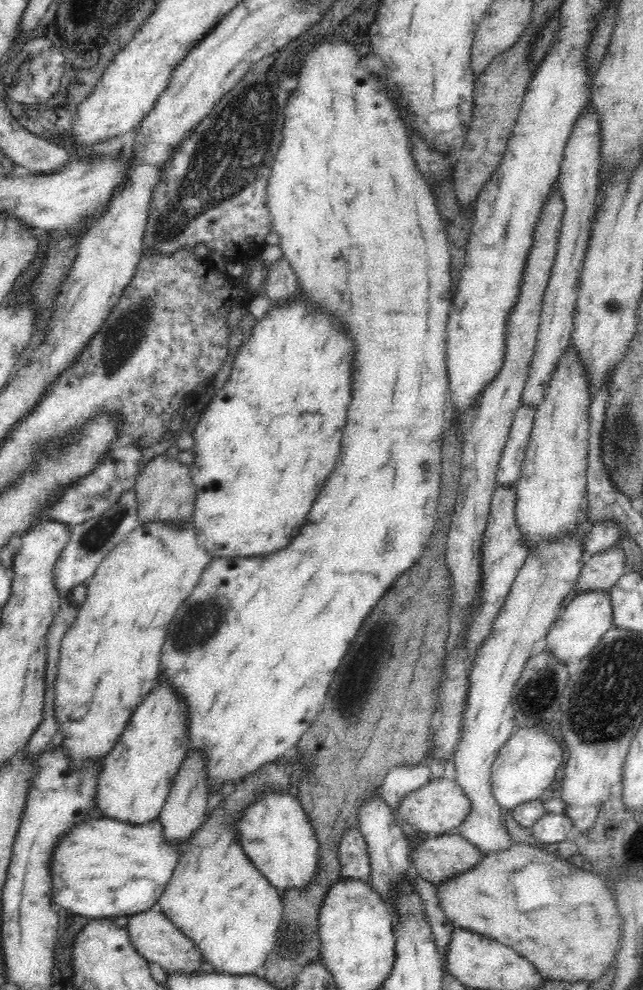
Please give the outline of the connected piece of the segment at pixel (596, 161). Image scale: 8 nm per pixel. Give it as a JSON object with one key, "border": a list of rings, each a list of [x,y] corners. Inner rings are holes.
{"border":[[[594,107],[586,109],[577,119],[567,140],[560,174],[557,181],[565,202],[565,211],[560,229],[559,245],[552,267],[550,281],[544,291],[539,329],[529,372],[520,394],[520,406],[534,407],[542,404],[564,351],[569,347],[572,332],[572,314],[576,310],[576,298],[580,288],[583,262],[591,235],[590,226],[597,213],[598,170],[600,170],[600,126]]]}

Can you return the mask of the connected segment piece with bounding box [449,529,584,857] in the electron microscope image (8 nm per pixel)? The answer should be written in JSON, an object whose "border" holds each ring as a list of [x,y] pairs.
{"border":[[[578,529],[570,536],[558,538],[556,542],[542,543],[526,557],[509,590],[504,607],[496,615],[491,633],[483,644],[479,646],[477,653],[471,660],[468,674],[468,696],[464,698],[465,708],[462,710],[462,718],[460,718],[460,737],[449,761],[454,766],[454,781],[464,791],[464,795],[468,799],[468,805],[470,805],[470,810],[468,810],[466,818],[458,824],[456,833],[470,841],[476,849],[480,849],[483,857],[487,857],[492,853],[501,853],[512,844],[504,822],[505,813],[502,811],[503,808],[496,804],[496,799],[494,799],[492,794],[491,768],[502,746],[515,733],[512,692],[514,684],[516,684],[516,680],[518,680],[520,672],[524,670],[528,656],[530,656],[532,644],[536,640],[544,639],[548,628],[556,620],[556,614],[554,613],[556,612],[556,606],[563,602],[570,590],[574,588],[580,570],[584,566],[582,540],[582,530]]]}

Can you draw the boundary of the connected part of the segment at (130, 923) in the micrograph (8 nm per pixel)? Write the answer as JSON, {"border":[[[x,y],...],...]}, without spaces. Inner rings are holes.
{"border":[[[151,909],[143,913],[132,915],[126,920],[126,929],[134,949],[148,963],[156,963],[165,972],[170,973],[209,973],[205,959],[201,958],[192,940],[184,937],[180,930],[172,925],[172,921],[162,912],[154,912]]]}

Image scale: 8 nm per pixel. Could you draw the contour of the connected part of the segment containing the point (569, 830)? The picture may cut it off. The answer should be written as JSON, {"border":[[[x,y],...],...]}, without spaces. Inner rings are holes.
{"border":[[[544,813],[532,826],[535,840],[554,844],[570,839],[573,834],[572,821],[566,815]]]}

